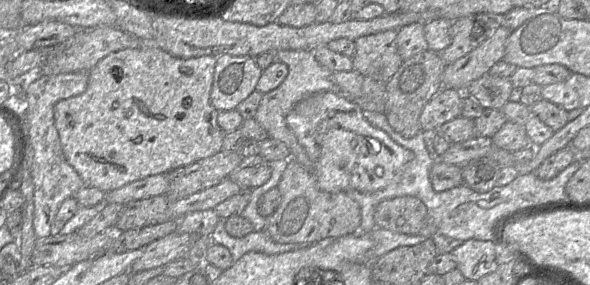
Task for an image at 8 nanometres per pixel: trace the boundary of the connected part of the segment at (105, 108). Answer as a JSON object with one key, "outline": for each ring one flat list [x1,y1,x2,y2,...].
{"outline":[[131,47,113,52,100,60,89,72,88,86,85,92,63,99,54,106,55,126,59,132,65,158,80,175,84,185,109,192,151,175,167,174,178,167,189,165,222,151,225,133,217,123,218,111,210,102,216,58,217,56,213,55,179,58,159,47]]}

